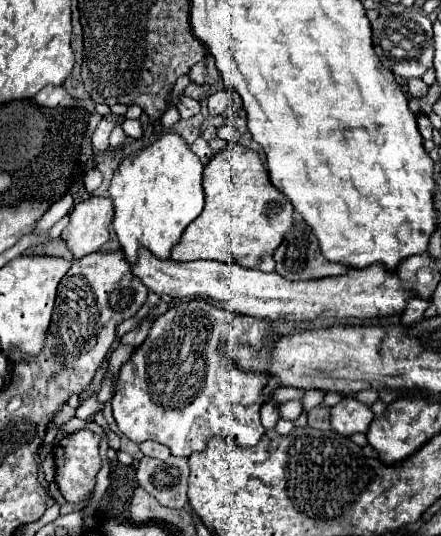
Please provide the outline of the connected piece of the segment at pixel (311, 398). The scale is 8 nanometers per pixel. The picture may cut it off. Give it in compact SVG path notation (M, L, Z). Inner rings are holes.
M305 393L301 397L301 403L303 403L303 413L309 413L311 407L317 407L323 399L323 393Z

